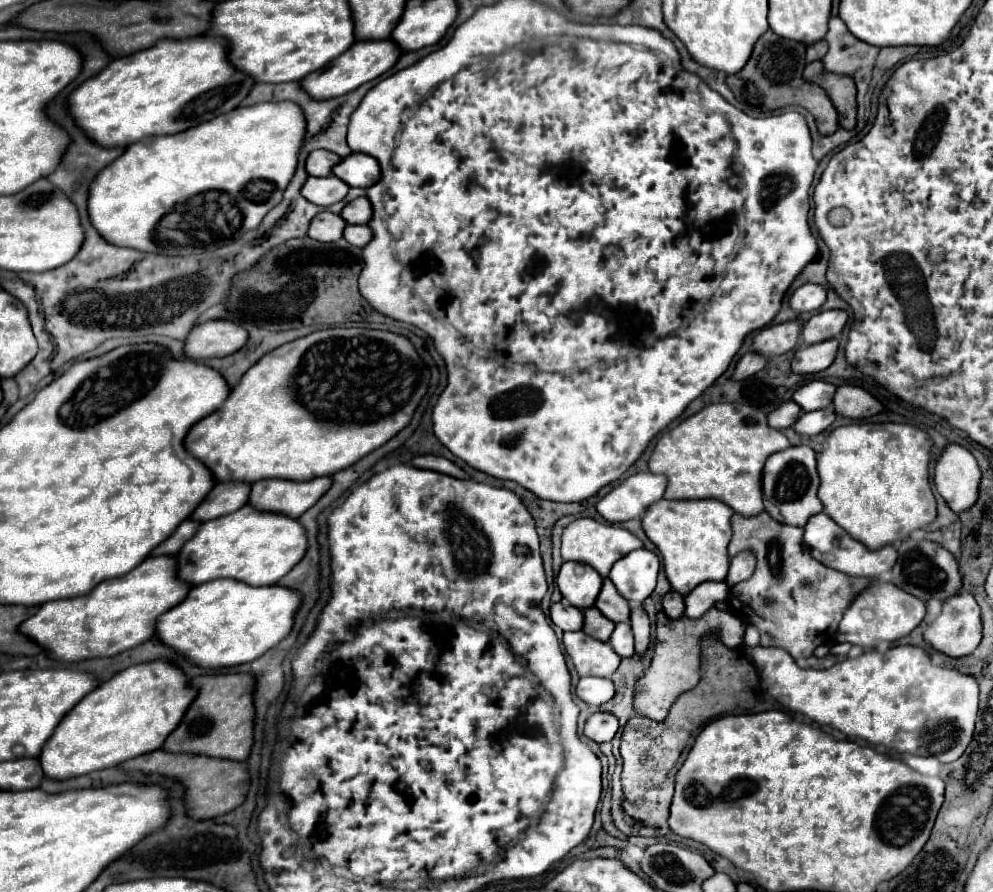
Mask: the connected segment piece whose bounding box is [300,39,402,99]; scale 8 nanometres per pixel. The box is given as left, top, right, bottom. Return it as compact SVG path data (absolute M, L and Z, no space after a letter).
M392 39L356 41L346 53L342 53L342 57L334 59L330 65L326 65L326 69L318 69L318 73L310 73L310 77L304 77L300 83L302 83L302 87L306 87L308 95L314 99L340 97L344 93L354 91L362 83L368 83L368 81L384 75L386 71L390 71L396 65L396 61L400 59L400 55L402 55L402 49Z

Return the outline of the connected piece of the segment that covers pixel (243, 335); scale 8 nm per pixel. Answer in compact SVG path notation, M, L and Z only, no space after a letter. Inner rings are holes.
M212 319L196 325L186 337L186 355L194 361L226 357L240 351L248 341L248 331L232 319Z

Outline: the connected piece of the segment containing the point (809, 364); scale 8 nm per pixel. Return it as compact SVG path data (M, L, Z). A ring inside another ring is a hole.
M838 339L822 341L818 345L802 345L794 355L792 371L798 375L810 375L810 373L824 371L834 361L836 349L838 349Z

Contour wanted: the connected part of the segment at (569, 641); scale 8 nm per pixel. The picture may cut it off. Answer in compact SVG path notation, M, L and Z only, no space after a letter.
M582 631L564 633L562 641L580 677L610 677L620 665L620 657L610 643L602 643Z

